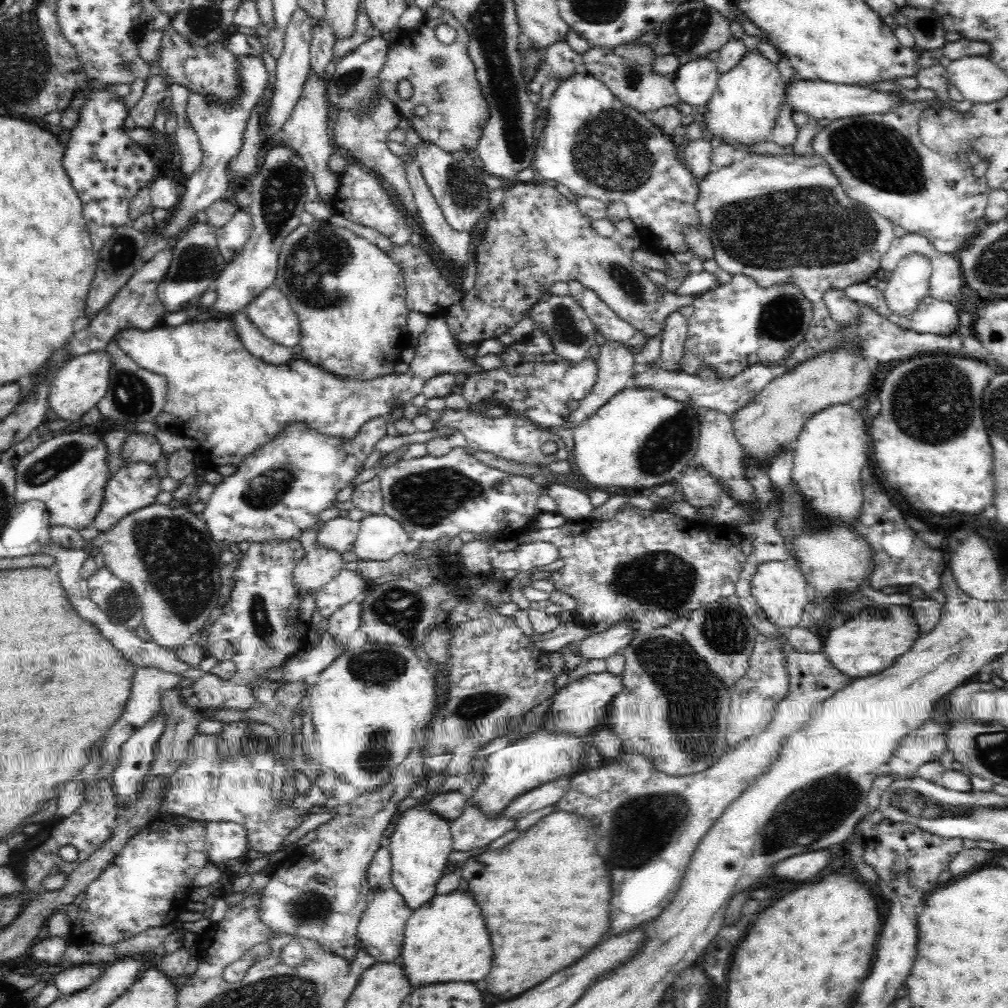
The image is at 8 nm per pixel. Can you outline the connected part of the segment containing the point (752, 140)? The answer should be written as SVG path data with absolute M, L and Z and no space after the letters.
M758 52L746 54L732 70L728 70L726 74L720 75L718 79L718 86L712 93L712 96L705 104L706 112L703 114L702 125L708 129L714 138L711 142L714 144L731 144L736 147L740 144L744 146L752 146L758 142L771 140L772 128L778 116L778 110L782 106L785 98L785 84L781 80L780 73L775 67L774 63L770 63L768 59L764 58Z

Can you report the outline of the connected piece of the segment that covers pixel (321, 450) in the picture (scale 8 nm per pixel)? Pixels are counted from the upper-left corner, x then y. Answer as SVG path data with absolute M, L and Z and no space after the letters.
M382 416L368 420L360 428L360 432L348 440L310 430L305 426L305 422L292 422L290 426L284 428L284 434L254 450L238 464L236 473L224 477L221 483L215 485L209 500L205 502L200 518L205 523L213 542L221 550L230 549L232 544L239 544L242 540L262 544L270 542L272 538L300 540L304 530L314 528L318 531L323 528L323 524L318 520L318 514L333 510L336 494L362 472L362 466L374 445L386 435L386 418Z

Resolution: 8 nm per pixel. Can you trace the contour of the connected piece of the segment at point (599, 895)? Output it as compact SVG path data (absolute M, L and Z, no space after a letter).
M554 810L538 820L529 829L520 832L511 843L468 859L458 871L458 874L469 884L469 890L474 895L474 901L480 907L480 915L484 912L484 922L488 924L488 932L490 932L490 938L492 938L492 948L494 948L494 962L492 962L490 974L486 976L486 982L488 982L488 990L494 996L500 996L502 1000L510 1000L510 998L526 992L528 988L534 988L536 984L544 982L548 976L552 976L560 968L566 968L566 966L574 964L576 960L580 960L580 956L583 957L588 954L598 943L604 941L604 934L610 930L610 912L608 912L610 910L610 898L612 898L612 894L610 894L610 874L608 874L608 870L602 862L602 856L596 850L596 844L594 844L596 836L594 836L592 824L587 818L576 813Z

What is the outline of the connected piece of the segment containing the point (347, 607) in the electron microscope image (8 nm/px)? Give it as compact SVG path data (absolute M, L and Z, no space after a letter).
M352 600L342 606L329 616L327 633L334 642L346 647L356 630L359 629L361 621L359 600Z

